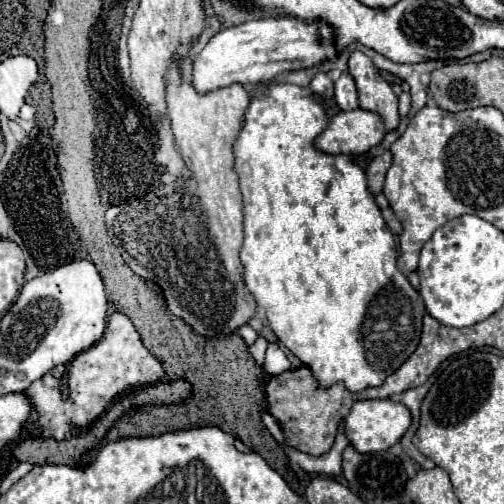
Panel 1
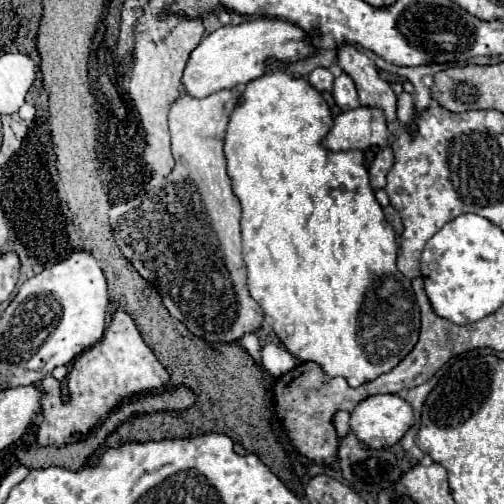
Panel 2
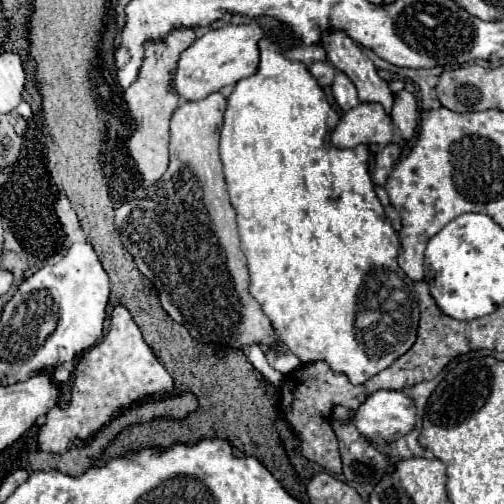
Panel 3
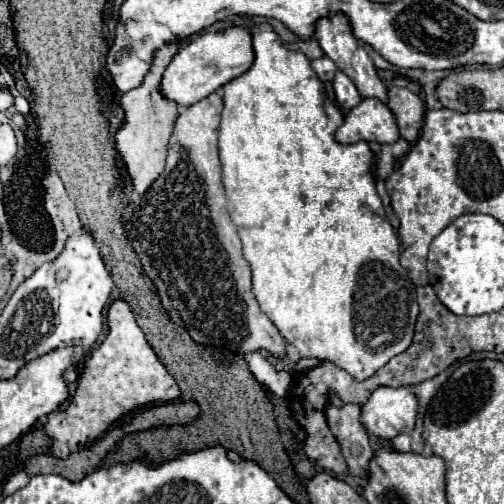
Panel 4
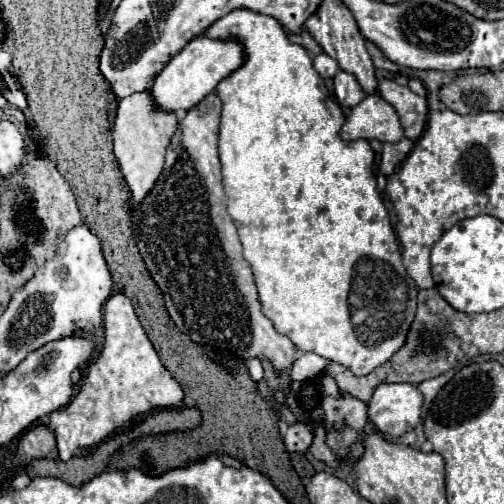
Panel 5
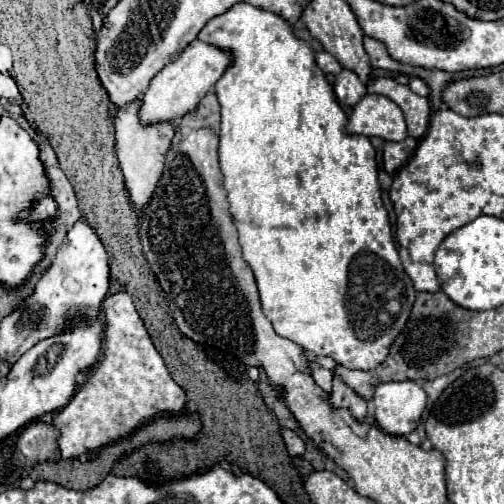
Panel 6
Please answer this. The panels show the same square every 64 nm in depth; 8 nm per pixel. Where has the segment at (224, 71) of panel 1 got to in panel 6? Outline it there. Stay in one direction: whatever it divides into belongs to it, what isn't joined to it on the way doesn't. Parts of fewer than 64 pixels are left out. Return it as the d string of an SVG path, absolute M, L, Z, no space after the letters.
M194 40L186 46L186 50L170 64L166 64L152 80L150 88L142 96L142 106L138 110L140 124L160 124L160 122L176 122L184 114L196 110L198 102L204 98L206 92L210 92L220 80L224 68L232 62L230 52L224 52L212 44L204 44L200 40Z

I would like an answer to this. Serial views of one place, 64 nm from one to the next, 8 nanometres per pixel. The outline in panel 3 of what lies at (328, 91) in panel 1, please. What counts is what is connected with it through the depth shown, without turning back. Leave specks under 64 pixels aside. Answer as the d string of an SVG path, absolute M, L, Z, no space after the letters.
M328 60L326 62L314 62L310 66L310 72L318 80L320 86L330 86L332 80L334 80L334 76L336 76L336 70L334 70L334 66Z

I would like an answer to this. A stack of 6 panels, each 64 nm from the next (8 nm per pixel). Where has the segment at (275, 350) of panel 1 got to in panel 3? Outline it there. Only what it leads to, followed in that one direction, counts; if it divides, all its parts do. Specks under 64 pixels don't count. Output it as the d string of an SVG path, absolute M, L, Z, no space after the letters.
M272 348L266 352L266 358L268 358L268 364L272 368L280 370L282 374L290 374L292 370L296 370L302 364L294 354L280 354L280 352L272 350Z

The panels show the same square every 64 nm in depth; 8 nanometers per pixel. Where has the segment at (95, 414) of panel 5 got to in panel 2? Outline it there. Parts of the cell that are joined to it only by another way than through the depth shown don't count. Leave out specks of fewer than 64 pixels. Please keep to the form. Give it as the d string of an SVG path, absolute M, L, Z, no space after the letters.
M116 310L110 326L104 332L104 338L92 348L88 348L86 352L82 352L72 364L72 370L68 374L70 400L66 404L66 418L60 417L64 402L60 400L58 380L54 378L40 380L44 398L42 398L41 410L43 420L38 427L38 444L60 448L68 443L72 434L87 435L124 398L130 398L134 394L148 392L148 390L164 390L168 388L168 380L170 380L168 372L158 362L154 352L144 344L134 320L124 310Z

